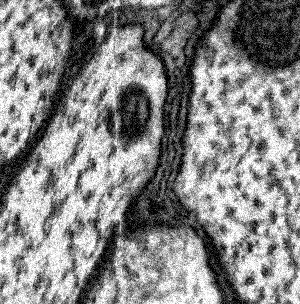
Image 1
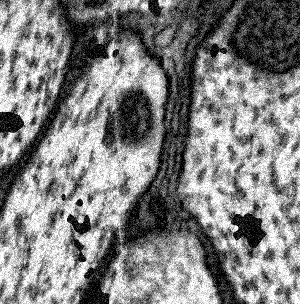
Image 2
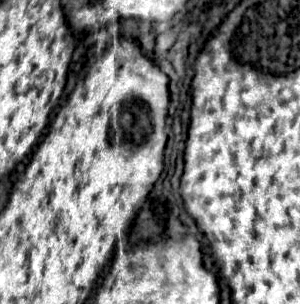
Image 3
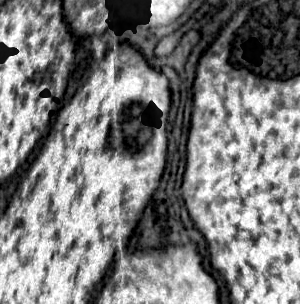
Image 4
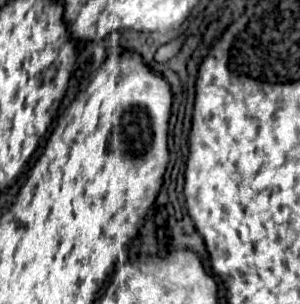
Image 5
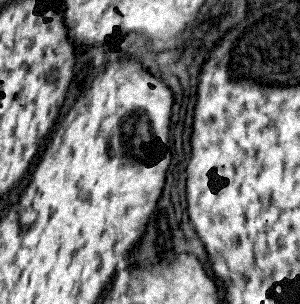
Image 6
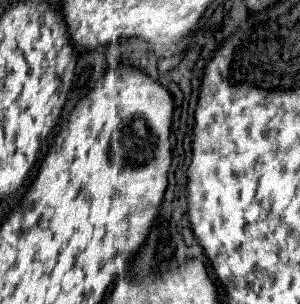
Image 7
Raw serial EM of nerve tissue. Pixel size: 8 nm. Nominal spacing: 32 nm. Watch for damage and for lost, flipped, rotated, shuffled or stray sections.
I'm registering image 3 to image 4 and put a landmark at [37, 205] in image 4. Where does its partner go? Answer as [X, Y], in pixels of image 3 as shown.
[37, 205]

